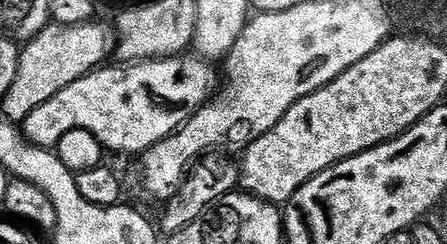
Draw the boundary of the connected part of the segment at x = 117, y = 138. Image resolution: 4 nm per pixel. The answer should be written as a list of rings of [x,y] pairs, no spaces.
[[[178,55],[152,61],[112,63],[113,65],[98,67],[83,79],[71,83],[71,87],[63,87],[63,91],[47,99],[43,107],[35,107],[35,111],[31,111],[31,115],[27,115],[27,119],[23,122],[25,138],[31,145],[53,149],[59,143],[59,139],[67,135],[67,131],[86,129],[91,131],[91,135],[95,135],[95,139],[99,139],[102,150],[109,152],[110,149],[113,153],[144,155],[151,147],[155,147],[160,141],[177,132],[214,96],[213,84],[216,83],[217,77],[209,66],[212,64],[200,55],[189,56]]]

